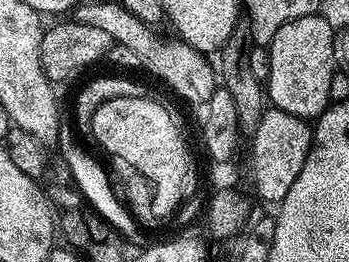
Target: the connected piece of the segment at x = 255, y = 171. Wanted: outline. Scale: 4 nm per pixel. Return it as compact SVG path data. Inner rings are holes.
M269 107L258 122L252 140L252 176L256 179L256 192L272 206L279 205L281 200L290 194L290 186L302 174L302 162L312 148L313 125L303 116L286 114L281 108Z

